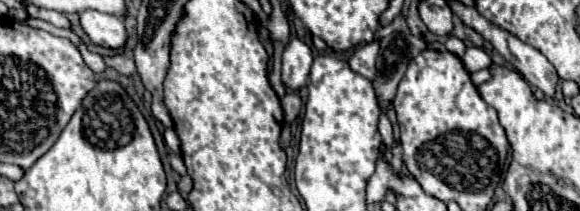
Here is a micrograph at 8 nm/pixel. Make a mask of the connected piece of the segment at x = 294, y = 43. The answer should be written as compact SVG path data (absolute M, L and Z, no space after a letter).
M298 37L290 41L282 57L282 81L290 89L300 89L308 81L310 65L314 61L312 49Z

